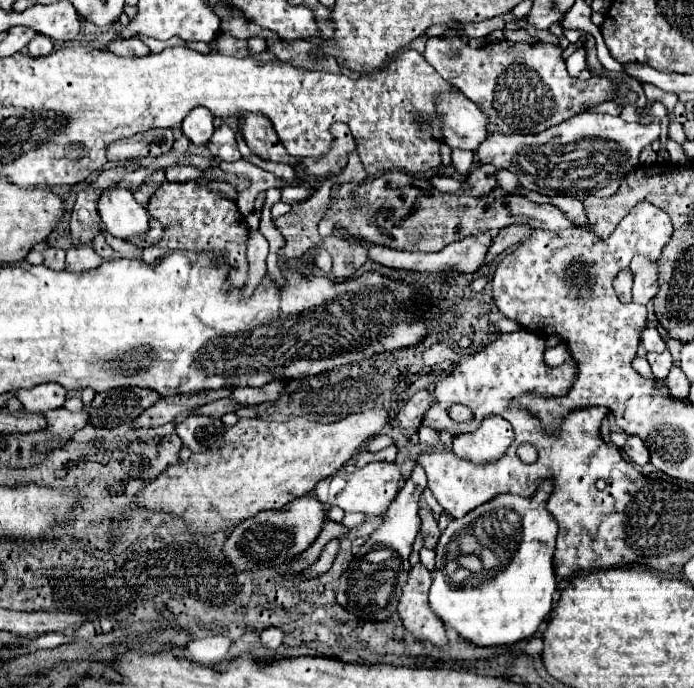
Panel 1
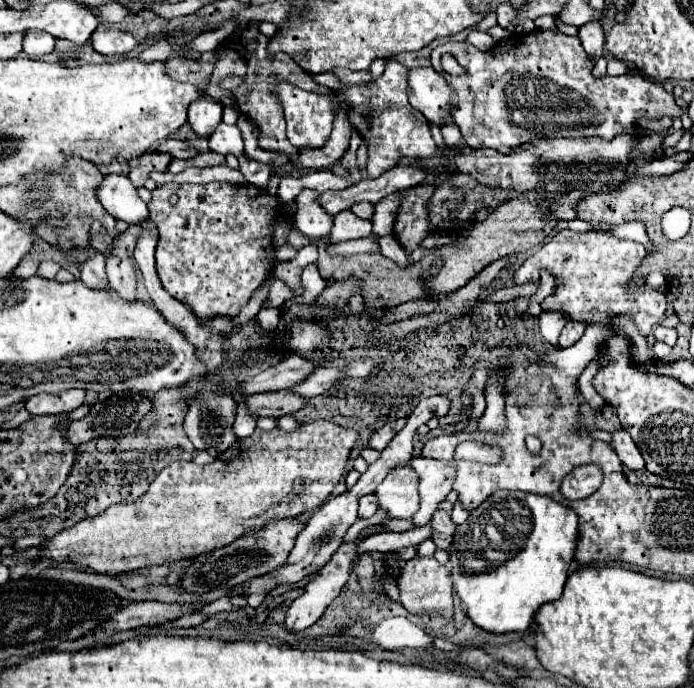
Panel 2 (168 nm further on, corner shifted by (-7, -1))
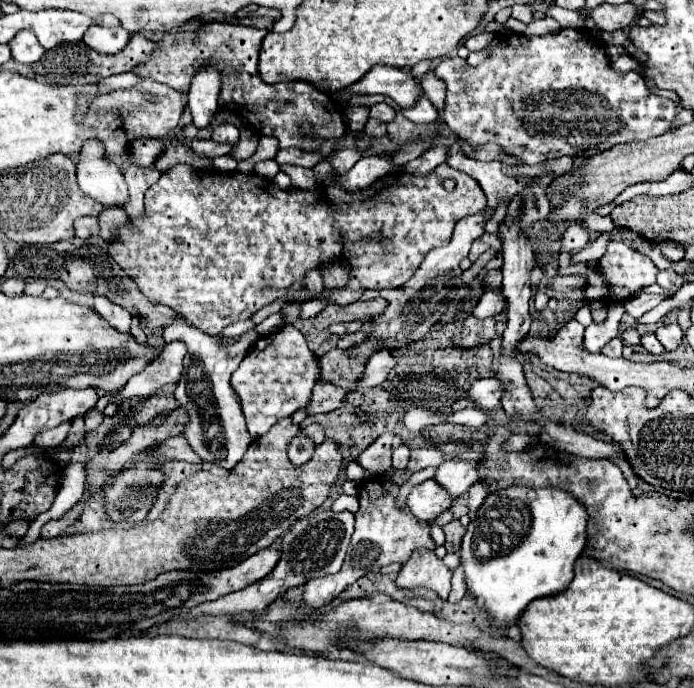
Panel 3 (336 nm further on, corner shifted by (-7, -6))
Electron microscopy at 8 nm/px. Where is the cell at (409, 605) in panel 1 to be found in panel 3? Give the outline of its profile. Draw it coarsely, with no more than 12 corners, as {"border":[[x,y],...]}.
{"border":[[416,551],[396,585],[428,587],[446,601],[452,571],[434,551]]}

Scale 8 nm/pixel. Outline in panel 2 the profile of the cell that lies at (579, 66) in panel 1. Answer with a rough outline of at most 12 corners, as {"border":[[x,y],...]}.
{"border":[[600,22],[586,24],[578,38],[588,58],[604,52],[604,28]]}

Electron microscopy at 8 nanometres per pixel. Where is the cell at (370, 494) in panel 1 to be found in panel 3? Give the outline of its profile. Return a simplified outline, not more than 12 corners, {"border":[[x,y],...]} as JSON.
{"border":[[432,479],[412,487],[408,511],[432,521],[452,505]]}

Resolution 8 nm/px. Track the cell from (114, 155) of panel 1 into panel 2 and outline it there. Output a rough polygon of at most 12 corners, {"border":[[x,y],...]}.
{"border":[[164,140],[158,150],[174,158],[194,158],[198,148],[184,140]]}

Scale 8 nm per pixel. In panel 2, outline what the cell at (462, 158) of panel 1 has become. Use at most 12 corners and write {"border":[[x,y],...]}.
{"border":[[454,122],[450,128],[442,128],[444,142],[450,144],[452,150],[462,144],[462,134]]}

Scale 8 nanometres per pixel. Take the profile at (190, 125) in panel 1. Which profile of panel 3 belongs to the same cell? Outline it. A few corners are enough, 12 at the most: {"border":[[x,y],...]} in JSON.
{"border":[[212,67],[194,75],[188,109],[198,129],[214,121],[220,75]]}

